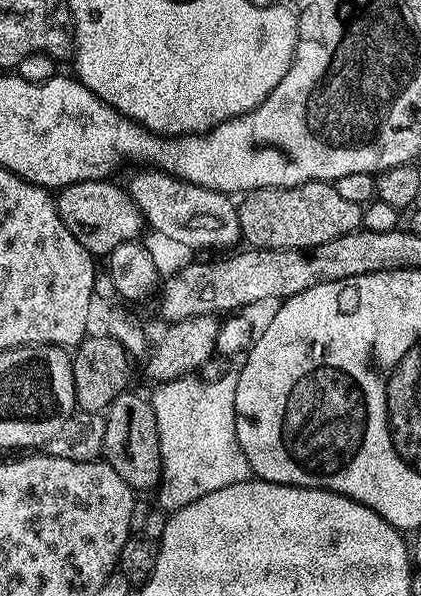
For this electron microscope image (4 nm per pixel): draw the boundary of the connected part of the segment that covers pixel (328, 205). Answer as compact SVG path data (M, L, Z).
M330 181L301 183L295 187L263 187L261 191L249 192L243 199L246 200L237 204L241 238L247 239L250 242L247 244L254 249L287 251L319 247L324 245L324 241L336 241L338 237L344 237L363 226L363 204L340 197L337 186Z

